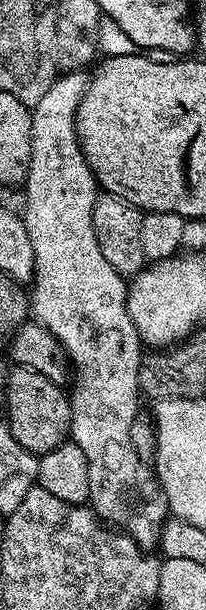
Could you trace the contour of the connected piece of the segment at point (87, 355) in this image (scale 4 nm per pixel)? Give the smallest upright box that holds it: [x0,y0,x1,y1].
[22,72,170,551]

